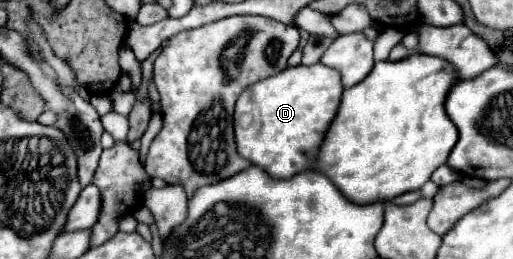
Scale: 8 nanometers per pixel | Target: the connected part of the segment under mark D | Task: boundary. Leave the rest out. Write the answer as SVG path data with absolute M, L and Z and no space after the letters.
M322 63L304 67L286 67L284 71L266 77L254 85L248 85L236 103L234 113L234 139L236 149L244 159L248 159L252 165L262 167L272 179L288 179L300 171L306 171L312 167L318 147L324 139L324 133L334 119L340 103L342 87L340 87L340 75L332 71L330 67L324 67Z

